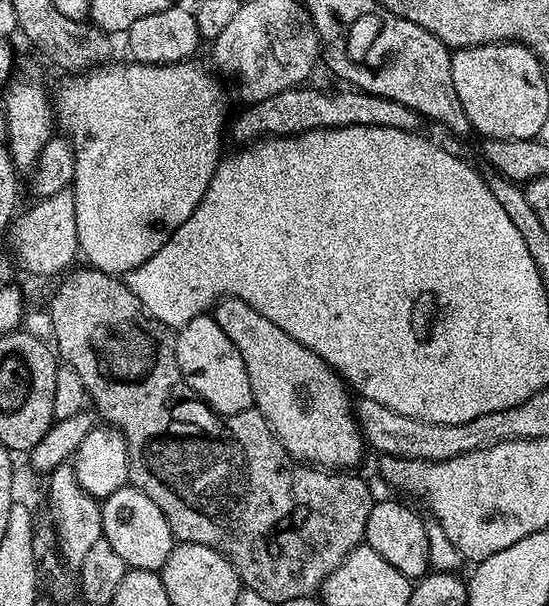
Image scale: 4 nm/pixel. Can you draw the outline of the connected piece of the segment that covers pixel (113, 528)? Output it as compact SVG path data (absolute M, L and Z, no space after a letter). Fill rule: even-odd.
M124 487L113 491L102 502L103 507L103 538L125 559L125 563L132 569L162 570L165 559L171 554L173 538L171 528L161 515L161 507L149 499L149 495L141 495L141 491Z

